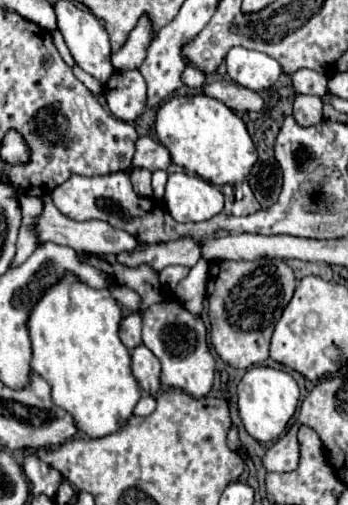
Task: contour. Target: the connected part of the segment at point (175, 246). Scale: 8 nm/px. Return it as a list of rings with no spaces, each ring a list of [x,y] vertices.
[[[181,237],[179,241],[169,241],[169,243],[147,245],[147,247],[135,249],[131,253],[117,255],[117,261],[125,267],[139,267],[145,263],[153,271],[161,271],[169,265],[193,267],[199,259],[201,259],[199,243],[191,237]]]

